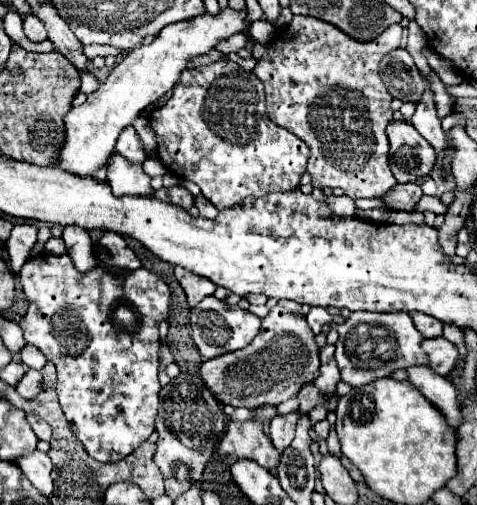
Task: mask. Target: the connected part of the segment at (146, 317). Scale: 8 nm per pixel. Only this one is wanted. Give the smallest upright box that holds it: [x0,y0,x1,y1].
[19,254,171,462]

